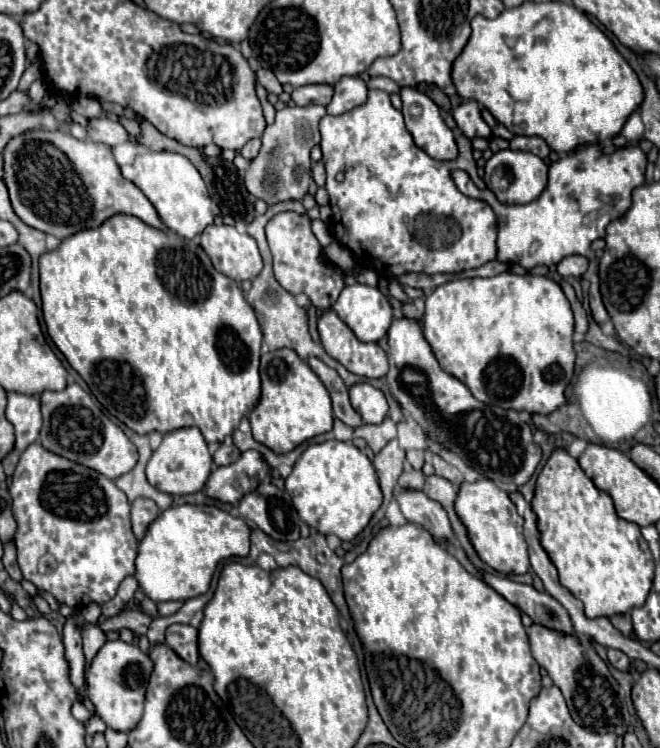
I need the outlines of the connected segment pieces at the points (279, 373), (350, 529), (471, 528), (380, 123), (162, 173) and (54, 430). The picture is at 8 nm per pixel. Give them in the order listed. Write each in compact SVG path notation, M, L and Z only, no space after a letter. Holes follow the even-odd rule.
M274 350L262 354L260 378L262 396L248 416L252 434L260 444L270 446L276 454L286 454L304 440L332 430L334 414L330 394L310 366L294 354L294 350Z
M340 440L310 444L286 478L286 490L292 496L298 516L310 528L324 536L336 534L344 542L354 540L382 504L382 492L372 462L352 442Z
M490 480L462 482L458 488L454 508L456 508L460 522L466 526L468 538L482 562L486 562L490 568L502 574L528 572L530 562L528 562L528 550L526 550L523 532L524 520L516 512L516 506L510 500L508 492L504 492Z
M370 90L368 102L348 110L346 114L324 116L320 120L320 134L334 236L352 250L352 256L360 266L374 268L382 276L402 276L410 272L450 274L478 268L490 260L496 260L498 222L492 208L482 200L474 200L458 192L450 178L450 172L460 168L470 174L474 184L484 184L476 172L472 144L468 138L466 146L460 144L458 158L446 162L430 158L412 142L402 122L402 112L390 104L390 96L382 90ZM338 172L344 172L342 182L336 182Z
M148 152L136 156L132 164L122 166L120 170L126 180L134 182L146 194L146 198L158 210L164 224L176 234L190 240L202 234L202 230L214 222L208 188L200 172L184 156L172 152Z
M68 384L60 392L46 390L38 398L42 402L44 416L38 440L48 452L60 454L72 462L92 468L110 480L116 480L134 468L138 460L136 446L128 440L120 426L116 426L108 416L104 416L104 412L78 384Z

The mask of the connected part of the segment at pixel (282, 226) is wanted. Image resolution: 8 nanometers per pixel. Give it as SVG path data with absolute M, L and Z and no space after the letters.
M282 212L274 216L266 226L266 236L274 256L274 276L282 288L292 294L306 292L316 308L328 308L338 300L344 288L344 274L340 270L332 270L332 266L320 256L322 248L310 230L310 218L306 214Z

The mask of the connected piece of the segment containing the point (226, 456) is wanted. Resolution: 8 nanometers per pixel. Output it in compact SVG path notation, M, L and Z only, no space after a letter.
M224 442L224 444L220 444L220 448L214 452L214 464L216 466L228 466L228 464L232 464L232 462L236 462L238 458L240 458L240 452L238 452L238 448L234 446L234 444L230 444L230 442Z

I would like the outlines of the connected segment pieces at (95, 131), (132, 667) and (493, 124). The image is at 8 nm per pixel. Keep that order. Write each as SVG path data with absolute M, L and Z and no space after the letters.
M110 118L90 120L90 124L88 124L88 136L94 142L106 144L110 148L116 146L116 144L122 144L122 142L130 142L132 140L132 136L128 134L128 130L120 122L114 122Z
M114 640L106 642L98 650L86 672L86 684L88 684L88 698L94 704L100 718L106 722L106 726L128 732L138 724L138 718L142 716L142 698L146 692L150 670L152 662L148 654L140 652L140 648L134 644Z
M482 108L482 118L484 118L486 124L492 128L492 134L494 134L494 136L500 136L500 138L504 138L504 140L510 140L510 138L514 136L510 130L506 130L506 126L502 126L502 124L492 116L490 110Z

